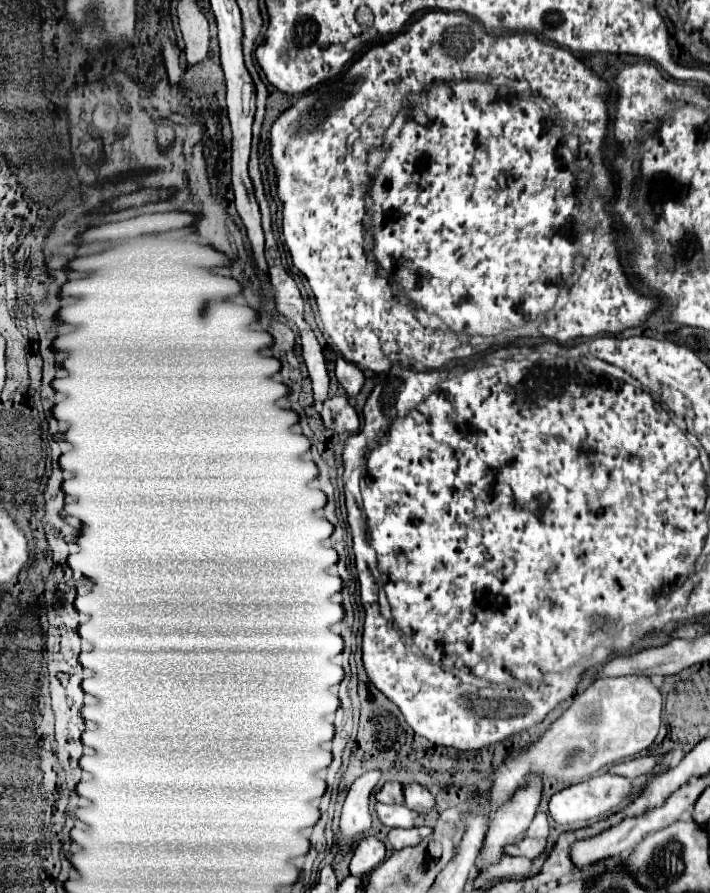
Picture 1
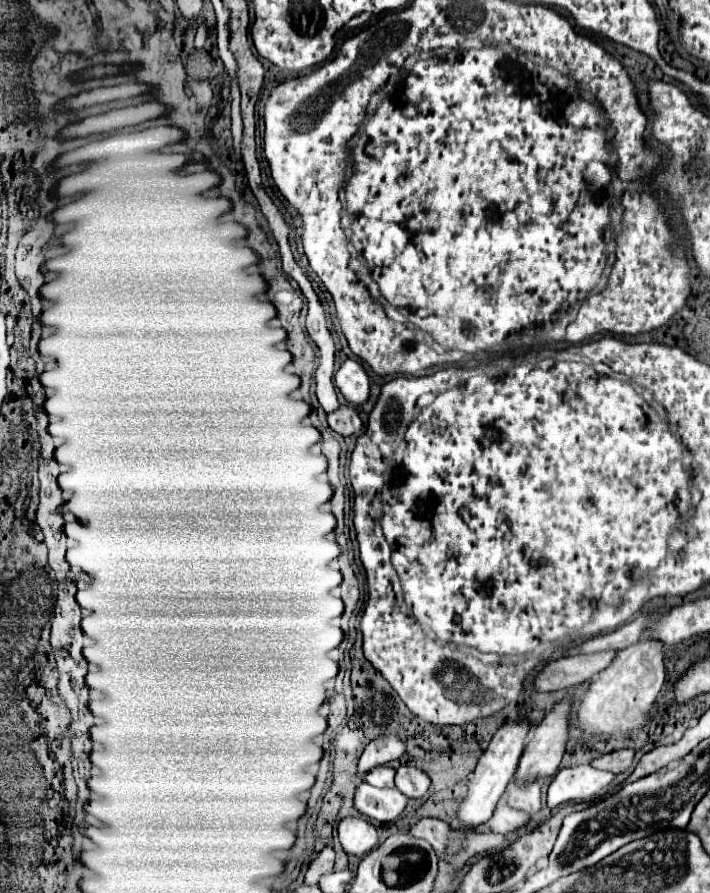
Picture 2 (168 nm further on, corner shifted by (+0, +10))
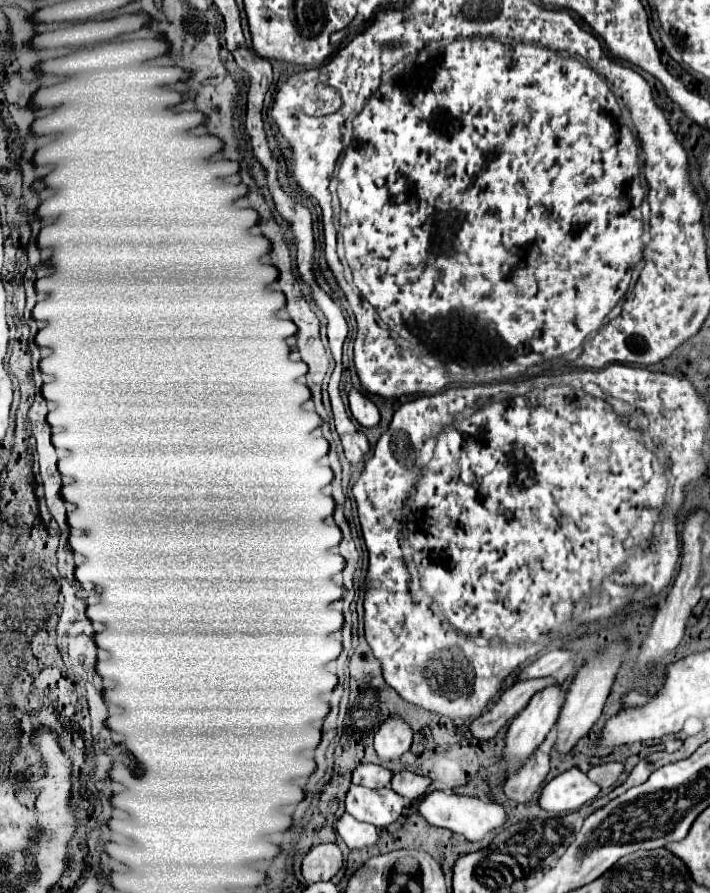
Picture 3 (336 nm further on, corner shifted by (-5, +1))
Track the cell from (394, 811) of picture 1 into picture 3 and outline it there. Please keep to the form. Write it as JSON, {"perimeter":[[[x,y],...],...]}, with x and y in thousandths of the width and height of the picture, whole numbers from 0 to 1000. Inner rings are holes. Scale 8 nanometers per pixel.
{"perimeter":[[[494,879],[486,904],[489,910],[497,913],[503,919],[514,919],[537,928],[554,924],[565,915],[570,906],[570,895],[562,892],[554,884],[523,886],[506,879]]]}

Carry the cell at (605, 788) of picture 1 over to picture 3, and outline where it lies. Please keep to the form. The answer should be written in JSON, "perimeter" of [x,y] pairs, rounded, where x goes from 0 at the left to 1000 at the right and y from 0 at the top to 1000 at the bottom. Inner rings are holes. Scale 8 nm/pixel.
{"perimeter":[[[801,861],[765,881],[759,901],[773,910],[796,913],[841,895],[844,886],[846,881],[835,877],[824,866],[818,866],[815,861]]]}

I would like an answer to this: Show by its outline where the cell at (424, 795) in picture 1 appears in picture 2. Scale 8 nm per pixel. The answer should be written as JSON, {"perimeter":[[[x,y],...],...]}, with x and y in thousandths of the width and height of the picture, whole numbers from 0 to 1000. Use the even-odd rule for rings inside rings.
{"perimeter":[[[563,858],[558,862],[558,882],[575,894],[597,891],[603,880],[606,880],[606,871],[594,862],[580,858]]]}

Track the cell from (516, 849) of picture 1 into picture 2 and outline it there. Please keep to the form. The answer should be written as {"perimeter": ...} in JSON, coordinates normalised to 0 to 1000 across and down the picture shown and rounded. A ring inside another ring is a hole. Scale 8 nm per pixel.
{"perimeter":[[[704,900],[699,903],[693,916],[673,925],[676,932],[701,932],[701,934],[715,934],[715,932],[727,932],[727,929],[735,929],[744,925],[744,918],[746,914],[738,912],[735,907],[724,907],[713,900]]]}

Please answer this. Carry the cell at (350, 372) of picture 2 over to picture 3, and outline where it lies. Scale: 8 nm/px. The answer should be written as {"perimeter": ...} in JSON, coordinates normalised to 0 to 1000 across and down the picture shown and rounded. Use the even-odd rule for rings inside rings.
{"perimeter":[[[494,433],[489,445],[492,445],[492,458],[508,478],[528,478],[534,474],[534,458],[517,442]]]}

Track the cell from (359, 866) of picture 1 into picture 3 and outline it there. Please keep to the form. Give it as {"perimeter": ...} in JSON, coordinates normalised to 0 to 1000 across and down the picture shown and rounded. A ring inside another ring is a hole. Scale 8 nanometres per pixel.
{"perimeter":[[[486,910],[475,919],[472,928],[492,951],[517,951],[517,948],[525,948],[534,942],[534,933],[531,933],[528,924],[500,919],[492,910]]]}

